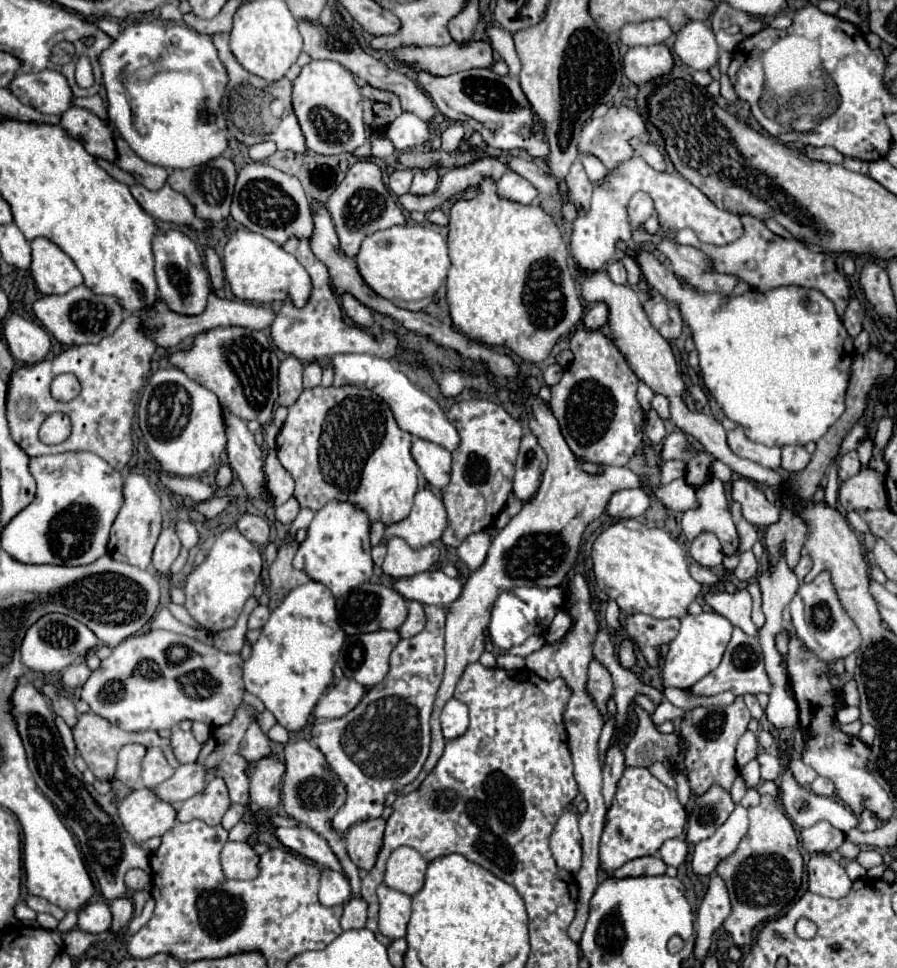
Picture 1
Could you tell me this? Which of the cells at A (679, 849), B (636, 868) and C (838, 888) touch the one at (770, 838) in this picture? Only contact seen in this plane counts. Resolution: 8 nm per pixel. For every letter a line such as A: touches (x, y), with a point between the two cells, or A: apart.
A: apart
B: apart
C: touches (805, 871)

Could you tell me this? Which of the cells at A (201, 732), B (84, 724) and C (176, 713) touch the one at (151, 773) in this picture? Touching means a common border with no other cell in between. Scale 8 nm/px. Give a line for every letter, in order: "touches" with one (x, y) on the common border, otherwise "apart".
A: apart
B: touches (163, 754)
C: apart

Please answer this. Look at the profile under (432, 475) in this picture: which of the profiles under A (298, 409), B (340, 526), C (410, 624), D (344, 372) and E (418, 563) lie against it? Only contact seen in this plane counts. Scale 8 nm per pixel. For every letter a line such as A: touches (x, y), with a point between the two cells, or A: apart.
A: touches (413, 458)
B: apart
C: apart
D: touches (433, 442)
E: apart

